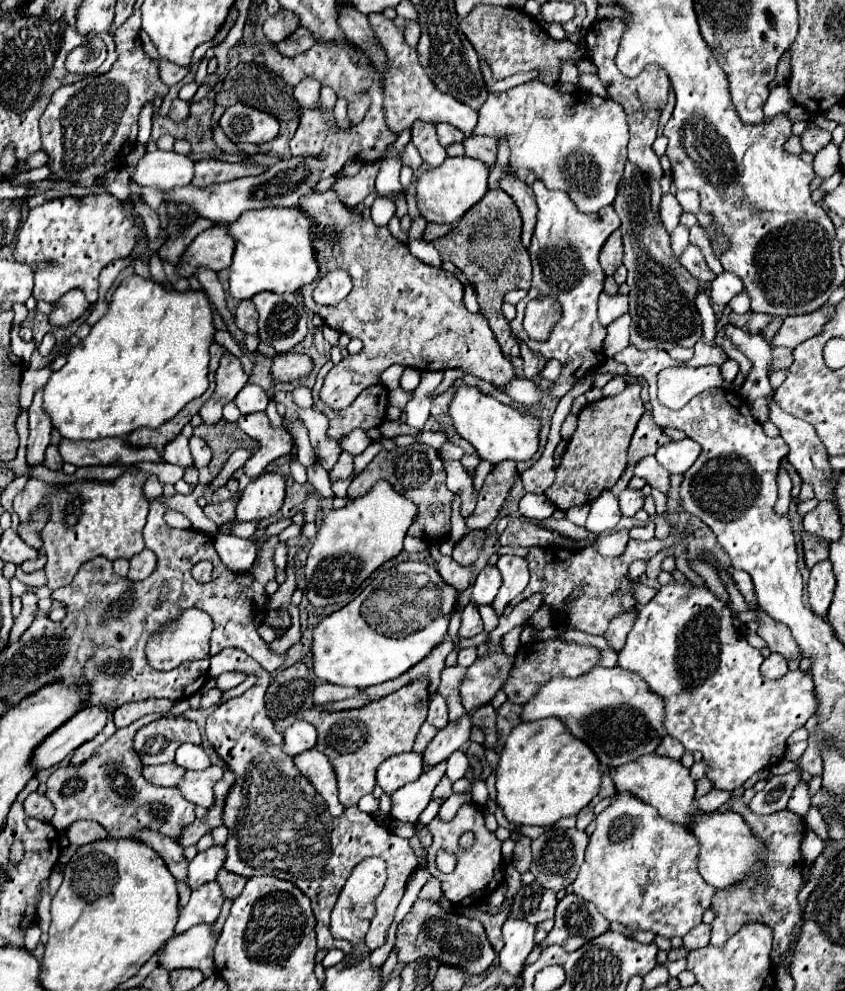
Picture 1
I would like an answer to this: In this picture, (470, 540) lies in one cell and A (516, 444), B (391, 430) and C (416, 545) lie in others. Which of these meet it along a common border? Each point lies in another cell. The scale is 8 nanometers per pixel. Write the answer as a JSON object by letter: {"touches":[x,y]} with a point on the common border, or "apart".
{"A":"apart","B":"apart","C":"apart"}

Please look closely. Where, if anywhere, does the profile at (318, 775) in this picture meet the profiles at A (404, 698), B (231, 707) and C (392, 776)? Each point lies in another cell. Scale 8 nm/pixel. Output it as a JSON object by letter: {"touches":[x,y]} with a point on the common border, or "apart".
{"A":{"touches":[332,773]},"B":{"touches":[316,790]},"C":"apart"}

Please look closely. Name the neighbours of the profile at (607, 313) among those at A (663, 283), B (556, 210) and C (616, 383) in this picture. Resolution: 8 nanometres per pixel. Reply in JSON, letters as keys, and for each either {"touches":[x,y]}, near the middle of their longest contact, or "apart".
{"A":{"touches":[628,303]},"B":{"touches":[597,313]},"C":"apart"}

